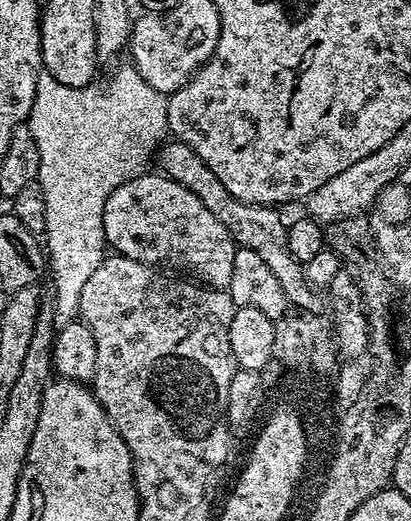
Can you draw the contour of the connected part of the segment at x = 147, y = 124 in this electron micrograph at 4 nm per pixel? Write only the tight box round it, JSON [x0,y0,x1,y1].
[27,67,170,328]

